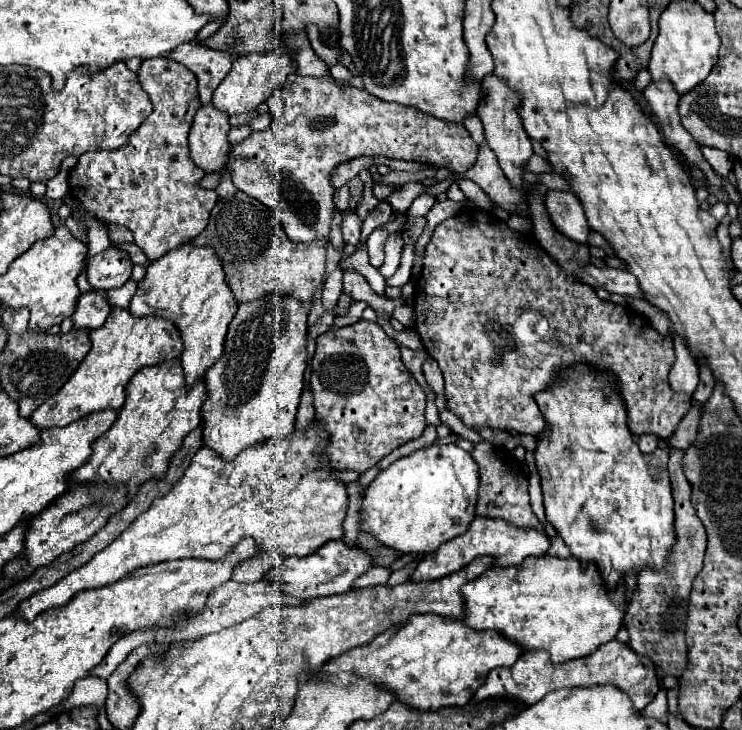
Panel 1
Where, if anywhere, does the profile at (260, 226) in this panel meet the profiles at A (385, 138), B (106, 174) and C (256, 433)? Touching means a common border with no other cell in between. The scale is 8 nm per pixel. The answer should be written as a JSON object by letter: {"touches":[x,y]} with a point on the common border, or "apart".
{"A":{"touches":[279,220]},"B":{"touches":[207,221]},"C":{"touches":[277,294]}}

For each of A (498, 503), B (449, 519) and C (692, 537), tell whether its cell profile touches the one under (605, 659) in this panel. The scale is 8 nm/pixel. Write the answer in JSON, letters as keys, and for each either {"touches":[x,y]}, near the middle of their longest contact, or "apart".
{"A":"apart","B":"apart","C":{"touches":[646,659]}}

